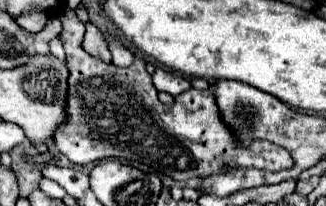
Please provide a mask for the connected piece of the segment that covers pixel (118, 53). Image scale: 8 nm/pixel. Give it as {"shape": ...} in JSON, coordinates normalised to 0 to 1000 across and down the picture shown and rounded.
{"shape":[[[340,184],[340,194],[334,194],[334,243],[340,243],[340,262],[347,262],[347,311],[353,311],[353,320],[377,320],[377,330],[402,320],[402,291],[408,291],[414,272],[408,272],[408,252],[402,252],[396,233],[377,223],[371,194]]]}

